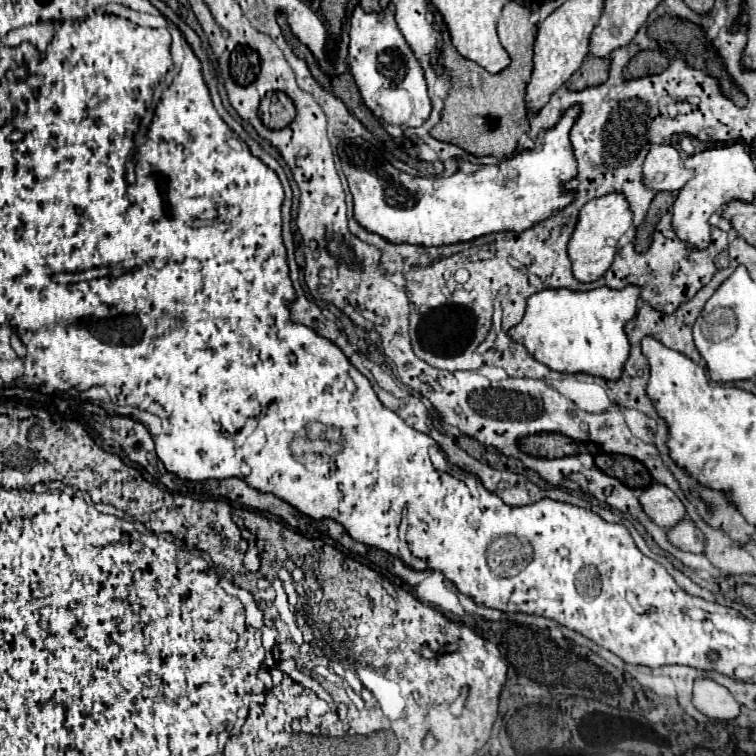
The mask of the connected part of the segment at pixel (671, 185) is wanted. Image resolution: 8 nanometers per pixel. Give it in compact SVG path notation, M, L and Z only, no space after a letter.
M654 144L644 162L644 182L652 190L680 190L690 178L692 170L684 168L678 150L670 144Z

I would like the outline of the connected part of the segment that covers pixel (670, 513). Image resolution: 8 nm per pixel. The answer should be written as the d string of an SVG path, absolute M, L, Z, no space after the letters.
M650 484L640 496L642 508L662 528L672 528L686 518L686 508L680 498L664 484Z

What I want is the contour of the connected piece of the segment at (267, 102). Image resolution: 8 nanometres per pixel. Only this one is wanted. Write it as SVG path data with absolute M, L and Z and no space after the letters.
M268 92L260 102L260 118L272 130L288 126L296 116L294 102L284 92Z

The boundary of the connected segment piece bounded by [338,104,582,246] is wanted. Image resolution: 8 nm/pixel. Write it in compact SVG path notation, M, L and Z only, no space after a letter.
M578 104L566 108L554 128L542 130L542 146L522 150L496 166L462 160L458 172L450 178L410 176L386 162L370 142L362 138L342 140L338 156L354 196L354 218L360 226L384 236L388 242L420 246L470 242L490 232L522 232L532 228L566 208L576 196L574 190L566 190L562 184L578 174L570 130L580 112Z

